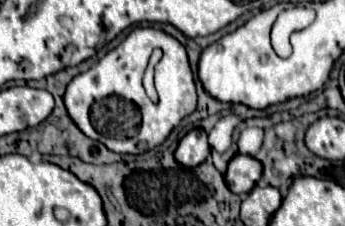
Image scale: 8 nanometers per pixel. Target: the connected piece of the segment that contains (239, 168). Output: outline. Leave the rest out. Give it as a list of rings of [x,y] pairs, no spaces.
[[[236,154],[230,160],[228,170],[224,174],[228,188],[240,196],[248,194],[254,188],[254,184],[260,180],[260,176],[262,176],[262,164],[252,156],[244,154]]]

